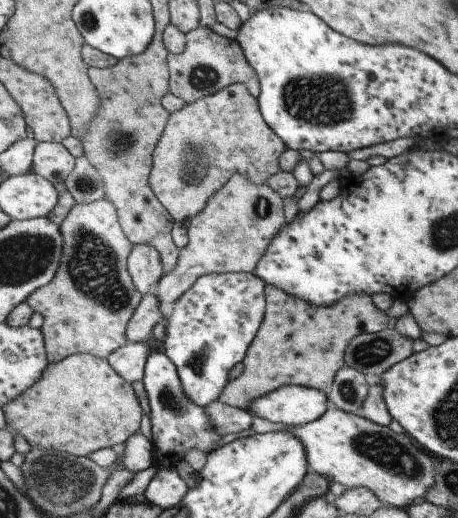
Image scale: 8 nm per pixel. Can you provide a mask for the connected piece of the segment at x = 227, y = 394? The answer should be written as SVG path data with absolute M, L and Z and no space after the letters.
M268 284L266 292L267 315L247 353L245 372L231 380L220 397L235 408L248 410L262 396L293 385L328 392L336 374L347 365L345 353L350 341L364 332L381 332L391 326L387 311L378 309L366 292L344 296L329 306L312 305L277 285Z

